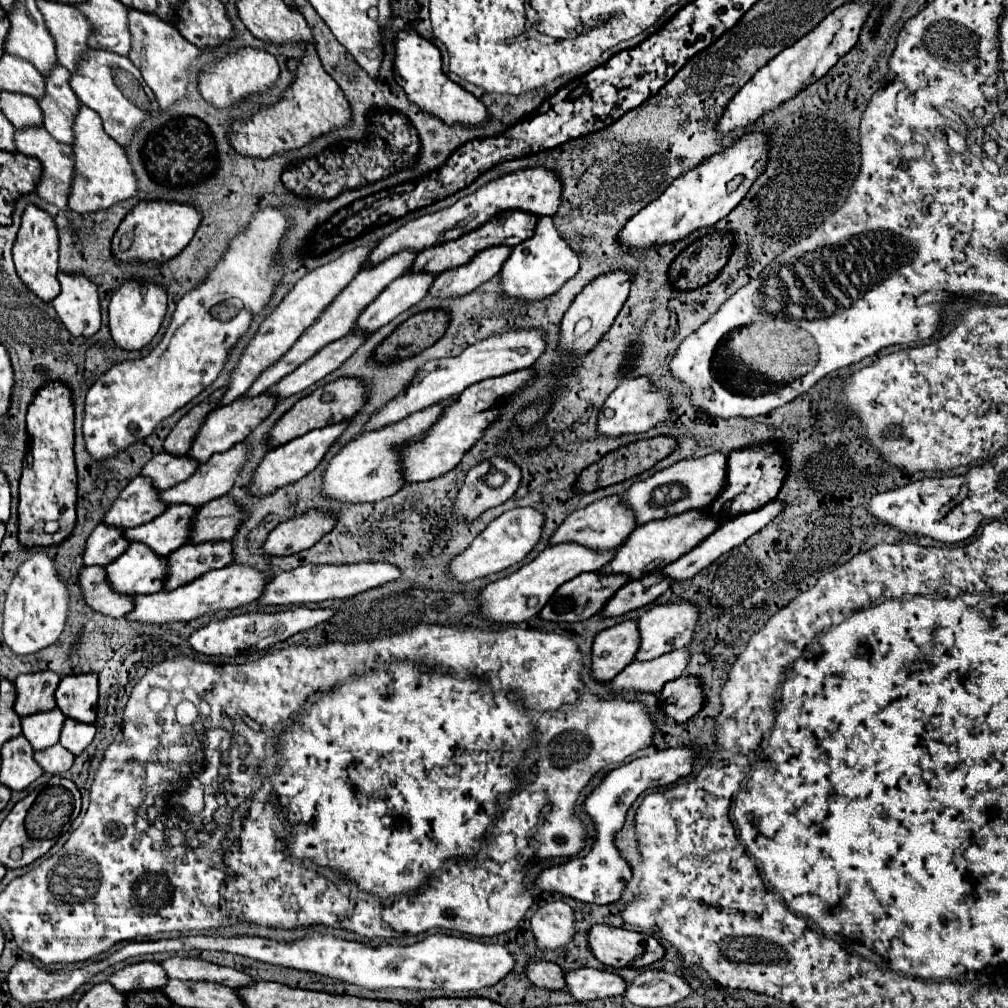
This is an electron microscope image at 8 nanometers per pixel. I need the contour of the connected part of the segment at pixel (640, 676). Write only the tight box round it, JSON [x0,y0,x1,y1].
[607,648,687,694]

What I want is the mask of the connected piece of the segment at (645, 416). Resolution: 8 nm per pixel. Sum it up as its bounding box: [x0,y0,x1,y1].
[597,378,671,438]

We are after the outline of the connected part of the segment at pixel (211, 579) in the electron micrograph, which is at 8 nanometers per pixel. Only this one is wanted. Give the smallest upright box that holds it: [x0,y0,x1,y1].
[125,564,269,624]

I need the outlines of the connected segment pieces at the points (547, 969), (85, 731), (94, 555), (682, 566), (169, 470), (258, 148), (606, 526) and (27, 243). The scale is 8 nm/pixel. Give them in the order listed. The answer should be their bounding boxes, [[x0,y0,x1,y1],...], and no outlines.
[[525,958,565,990],[59,720,95,756],[83,524,129,566],[663,500,783,582],[141,454,199,490],[229,44,351,160],[549,496,635,550],[13,206,59,302]]

